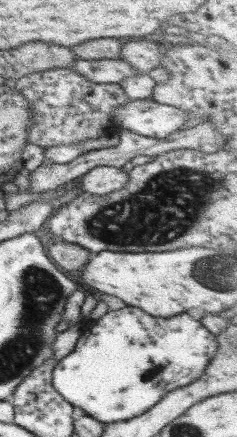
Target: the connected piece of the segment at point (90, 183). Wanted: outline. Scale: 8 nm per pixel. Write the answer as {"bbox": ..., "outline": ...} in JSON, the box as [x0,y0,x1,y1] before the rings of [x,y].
{"bbox":[74,166,128,195],"outline":[[[97,166],[77,179],[74,186],[78,192],[105,195],[122,189],[128,181],[128,174],[122,168]]]}

